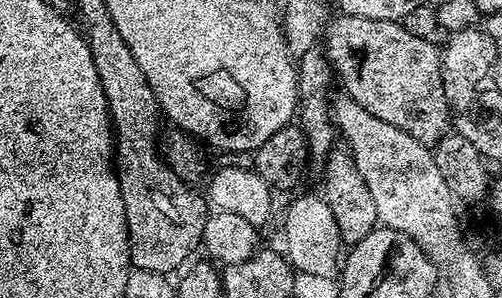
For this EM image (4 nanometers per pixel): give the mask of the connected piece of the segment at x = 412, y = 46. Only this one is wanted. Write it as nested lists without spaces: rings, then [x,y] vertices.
[[[336,16],[327,27],[327,58],[336,78],[343,80],[347,96],[387,123],[434,147],[452,128],[443,96],[443,55],[434,40],[409,35],[402,23]]]

